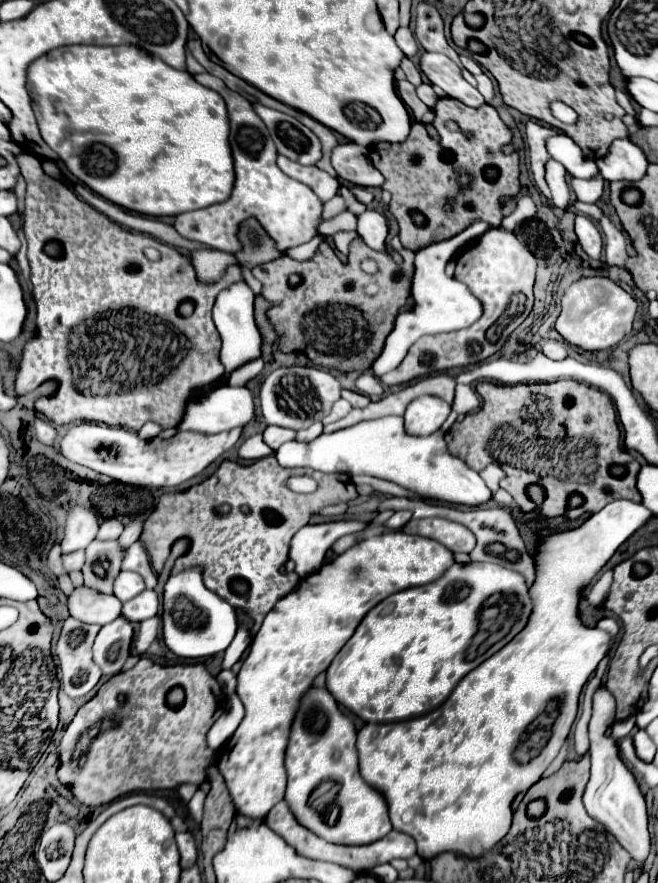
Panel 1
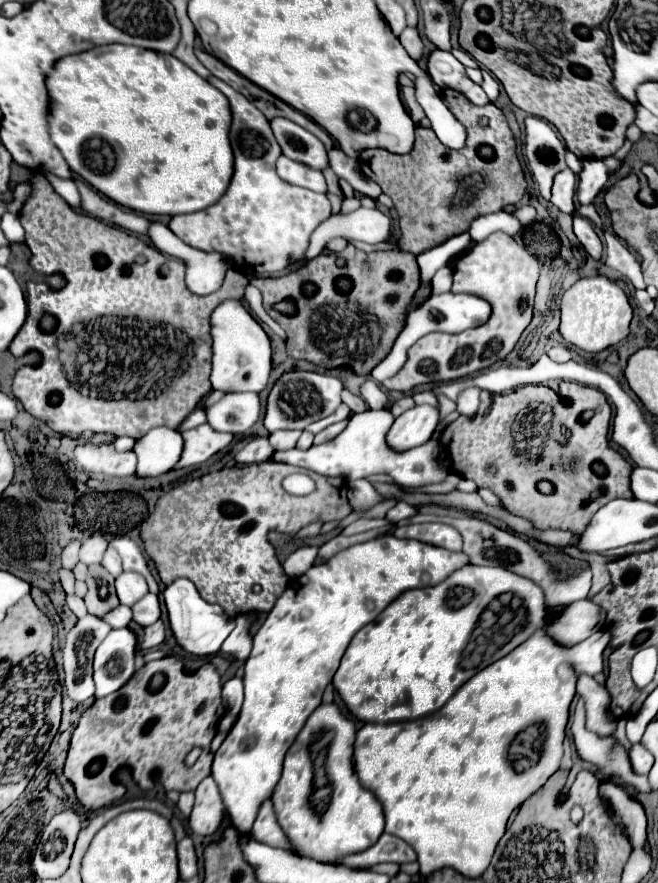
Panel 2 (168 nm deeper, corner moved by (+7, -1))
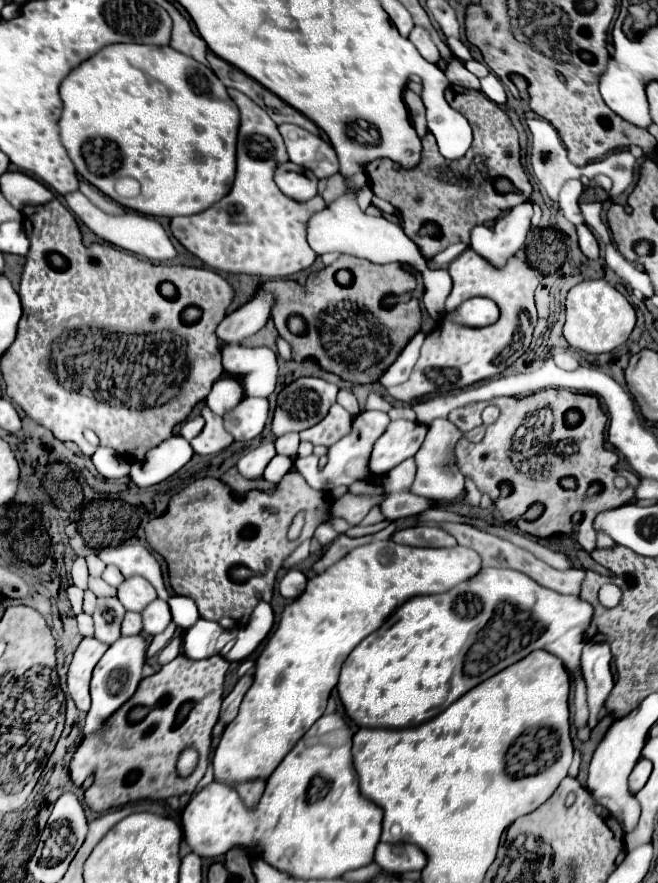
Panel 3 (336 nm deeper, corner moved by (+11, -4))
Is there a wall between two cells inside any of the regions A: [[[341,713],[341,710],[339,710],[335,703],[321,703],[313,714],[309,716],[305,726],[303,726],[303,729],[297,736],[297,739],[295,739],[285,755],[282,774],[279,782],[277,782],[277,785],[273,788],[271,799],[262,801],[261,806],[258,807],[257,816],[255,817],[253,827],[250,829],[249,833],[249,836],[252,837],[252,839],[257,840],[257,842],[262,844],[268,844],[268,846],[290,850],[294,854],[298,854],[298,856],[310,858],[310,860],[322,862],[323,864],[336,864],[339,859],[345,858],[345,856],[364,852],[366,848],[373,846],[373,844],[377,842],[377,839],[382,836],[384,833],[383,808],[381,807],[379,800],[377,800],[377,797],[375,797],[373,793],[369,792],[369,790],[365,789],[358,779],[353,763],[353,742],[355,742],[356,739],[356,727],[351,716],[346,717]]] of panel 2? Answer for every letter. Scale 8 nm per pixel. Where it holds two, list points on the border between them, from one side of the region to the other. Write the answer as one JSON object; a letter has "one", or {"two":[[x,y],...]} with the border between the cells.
{"A":{"two":[[271,799],[276,822],[282,829],[292,850]]}}

